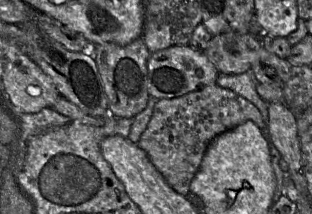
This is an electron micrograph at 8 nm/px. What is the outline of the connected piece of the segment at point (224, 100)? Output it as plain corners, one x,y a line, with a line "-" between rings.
214,83
180,97
159,99
137,145
146,152
167,183
186,197
210,142
248,120
264,133
267,132
267,124
255,105
234,91

